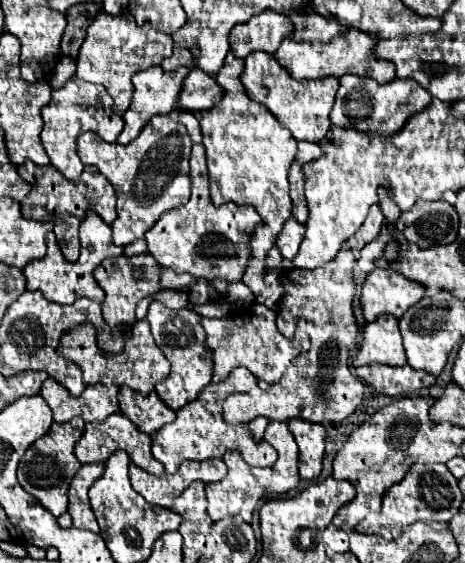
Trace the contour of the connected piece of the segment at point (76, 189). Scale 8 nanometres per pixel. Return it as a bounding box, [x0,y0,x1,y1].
[17,162,117,262]

